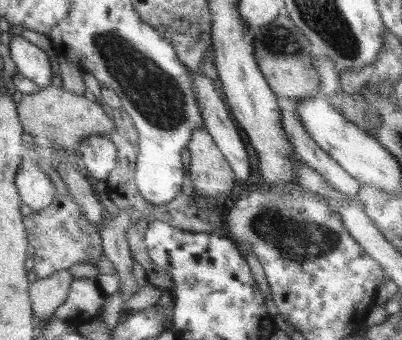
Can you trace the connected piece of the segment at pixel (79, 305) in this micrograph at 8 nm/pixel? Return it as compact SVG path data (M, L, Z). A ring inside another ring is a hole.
M75 279L70 285L68 298L62 306L58 307L55 317L73 321L89 321L101 316L104 304L104 293L96 279Z

